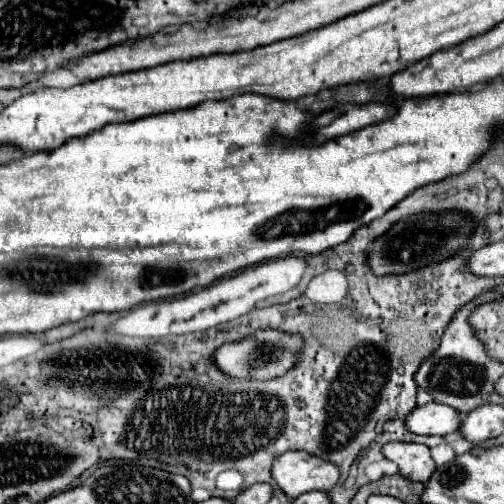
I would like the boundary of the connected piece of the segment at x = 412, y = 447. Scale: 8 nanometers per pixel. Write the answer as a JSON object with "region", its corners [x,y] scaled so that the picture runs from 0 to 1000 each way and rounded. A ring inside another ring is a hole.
{"region":[[[768,877],[760,885],[760,905],[792,925],[792,940],[800,940],[815,956],[847,956],[863,937],[863,917],[855,913],[851,889],[843,881],[804,881],[804,877]]]}

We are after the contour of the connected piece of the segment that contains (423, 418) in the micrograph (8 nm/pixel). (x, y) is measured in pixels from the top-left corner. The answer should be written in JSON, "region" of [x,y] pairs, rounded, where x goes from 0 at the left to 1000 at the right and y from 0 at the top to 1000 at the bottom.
{"region":[[[855,798],[827,806],[804,833],[804,849],[819,861],[843,865],[883,865],[903,857],[915,845],[915,821],[891,806]]]}

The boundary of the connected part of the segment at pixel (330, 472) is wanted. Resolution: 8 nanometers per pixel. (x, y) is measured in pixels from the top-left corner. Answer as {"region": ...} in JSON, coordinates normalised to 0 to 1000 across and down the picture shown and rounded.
{"region":[[[565,897],[542,913],[538,944],[569,988],[589,988],[617,972],[657,972],[673,952],[673,929],[609,897]]]}

